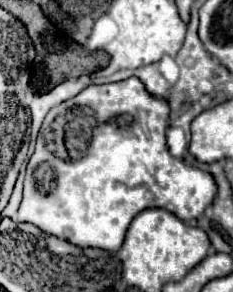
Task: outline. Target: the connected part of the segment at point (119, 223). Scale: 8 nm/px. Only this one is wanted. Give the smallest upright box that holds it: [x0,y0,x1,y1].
[17,77,217,253]

